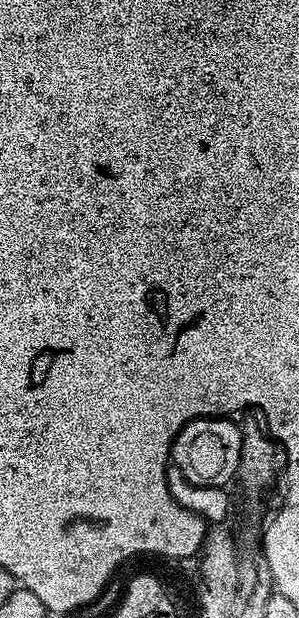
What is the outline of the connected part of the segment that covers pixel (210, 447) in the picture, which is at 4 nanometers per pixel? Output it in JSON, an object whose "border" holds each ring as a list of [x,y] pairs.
{"border":[[[200,418],[184,425],[175,437],[170,454],[171,464],[180,469],[182,475],[192,484],[198,486],[227,486],[228,481],[235,480],[241,463],[242,435],[239,424],[231,418]]]}

